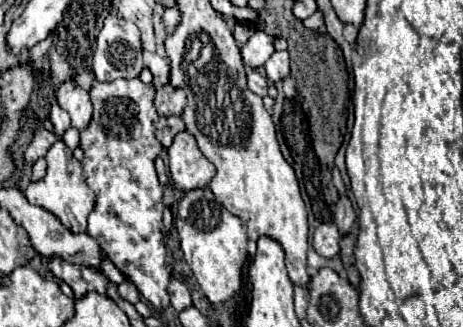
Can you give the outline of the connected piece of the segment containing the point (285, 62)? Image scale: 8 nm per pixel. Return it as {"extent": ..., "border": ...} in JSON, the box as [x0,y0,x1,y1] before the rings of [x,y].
{"extent":[265,51,289,83],"border":[[[275,51],[269,61],[265,63],[265,71],[267,71],[267,79],[271,79],[273,83],[285,79],[289,75],[289,53],[287,51]]]}

